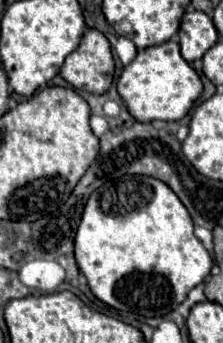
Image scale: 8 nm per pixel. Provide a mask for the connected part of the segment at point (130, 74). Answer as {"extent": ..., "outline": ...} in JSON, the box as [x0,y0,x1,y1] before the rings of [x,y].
{"extent":[116,41,202,123],"outline":[[[176,41],[140,49],[136,59],[122,71],[116,87],[130,115],[142,123],[150,123],[154,119],[180,121],[202,93],[202,81],[180,55],[180,45]]]}

